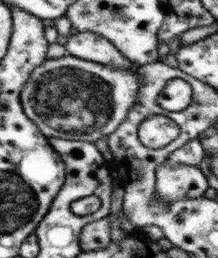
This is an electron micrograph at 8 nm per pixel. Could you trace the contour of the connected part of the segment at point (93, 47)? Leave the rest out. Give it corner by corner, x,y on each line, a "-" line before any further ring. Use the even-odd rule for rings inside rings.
82,31
75,35
72,33
64,47
68,54
78,56
80,59
112,64
121,70
136,68
135,62
124,57
112,43
93,31

